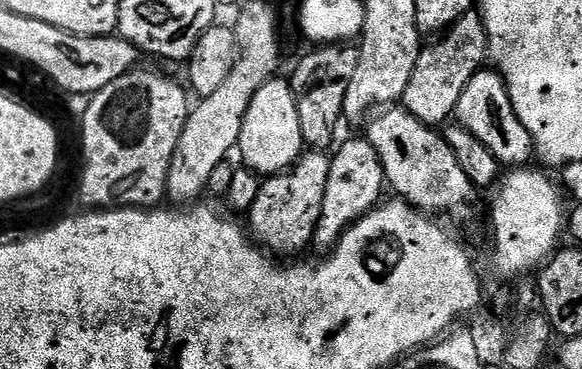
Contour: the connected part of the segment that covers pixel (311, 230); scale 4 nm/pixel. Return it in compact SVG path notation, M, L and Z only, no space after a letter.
M321 149L306 150L289 170L268 176L247 212L247 227L252 238L277 257L297 255L305 246L308 248L323 213L327 177L331 177L331 158Z

